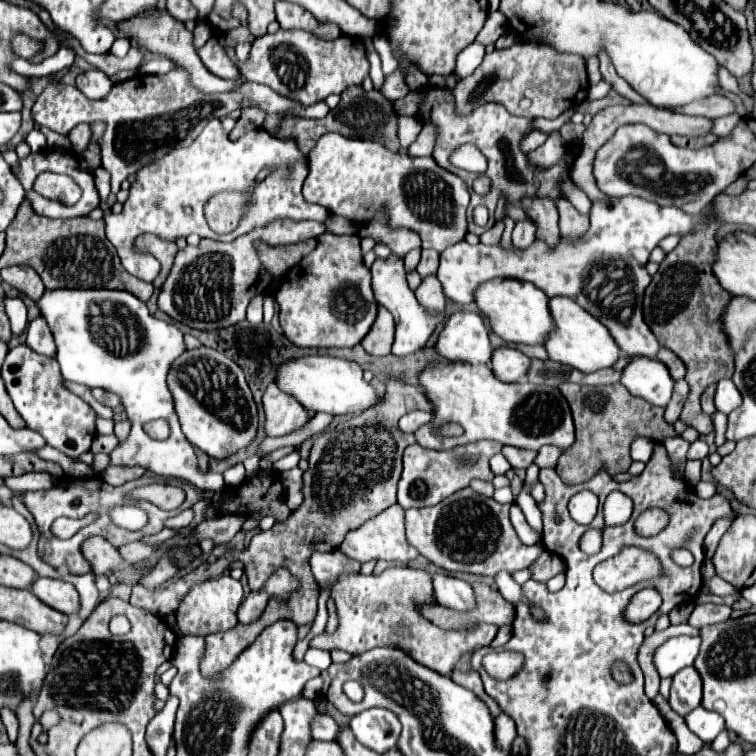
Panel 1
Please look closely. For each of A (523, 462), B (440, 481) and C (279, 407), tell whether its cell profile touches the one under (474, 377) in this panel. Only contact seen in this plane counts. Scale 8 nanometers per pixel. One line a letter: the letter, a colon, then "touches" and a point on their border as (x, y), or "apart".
A: touches (520, 448)
B: touches (458, 445)
C: apart

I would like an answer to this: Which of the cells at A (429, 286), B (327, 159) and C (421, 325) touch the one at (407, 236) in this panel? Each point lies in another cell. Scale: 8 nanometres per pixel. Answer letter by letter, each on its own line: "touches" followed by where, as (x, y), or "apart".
A: apart
B: touches (408, 229)
C: touches (397, 255)

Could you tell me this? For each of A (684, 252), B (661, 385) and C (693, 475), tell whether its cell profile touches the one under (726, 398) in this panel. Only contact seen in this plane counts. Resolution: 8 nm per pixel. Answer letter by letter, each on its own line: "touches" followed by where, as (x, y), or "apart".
A: touches (723, 378)
B: apart
C: apart

